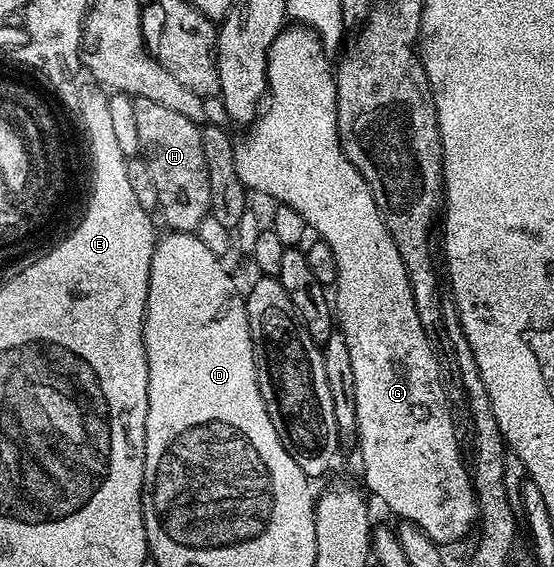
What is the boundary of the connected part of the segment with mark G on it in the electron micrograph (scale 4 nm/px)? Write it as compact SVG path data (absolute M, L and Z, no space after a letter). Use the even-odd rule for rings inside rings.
M300 24L286 25L281 31L281 35L271 44L269 55L267 56L267 76L269 85L267 87L267 105L263 113L252 123L249 135L245 139L238 141L235 145L235 172L239 172L239 180L243 180L246 191L254 195L266 194L269 198L274 198L274 203L282 206L295 208L299 216L303 216L306 227L313 230L320 241L327 243L331 252L335 252L335 268L337 269L337 284L335 287L335 318L339 323L339 333L347 340L347 348L351 352L351 368L355 371L355 412L357 413L357 436L356 441L361 442L361 470L365 473L363 486L370 495L374 494L383 505L389 506L393 514L398 514L398 519L411 522L417 526L431 539L438 544L445 542L457 542L469 529L474 529L478 521L477 497L473 495L473 479L470 467L461 459L461 446L457 443L457 426L453 423L453 410L449 407L449 398L445 395L445 386L441 383L441 366L437 363L438 351L427 340L423 332L423 324L419 324L419 312L415 312L415 296L411 296L411 284L407 276L407 268L399 256L399 248L395 248L395 240L385 227L385 221L381 218L379 208L375 204L375 196L363 180L363 176L347 160L347 156L341 147L339 132L337 131L337 80L334 67L328 62L326 51L322 49L320 37L315 30L310 30L308 26Z

